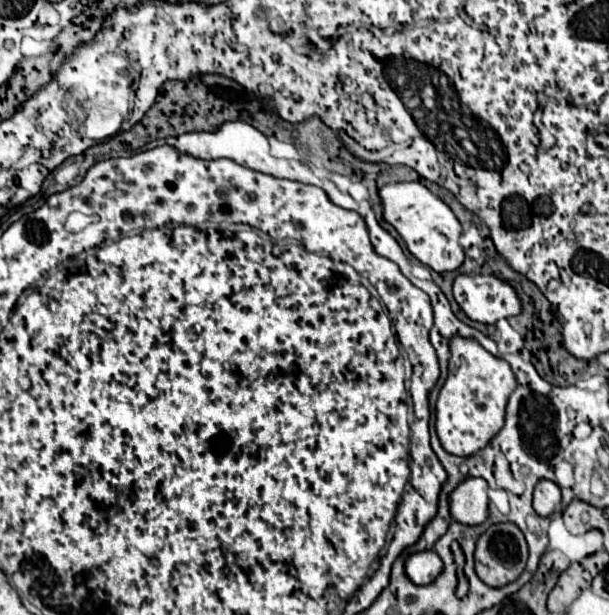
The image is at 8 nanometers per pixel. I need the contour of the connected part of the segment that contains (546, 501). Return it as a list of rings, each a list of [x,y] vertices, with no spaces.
[[[542,479],[534,487],[534,511],[542,517],[548,517],[554,513],[558,505],[560,505],[560,487],[554,481]]]

